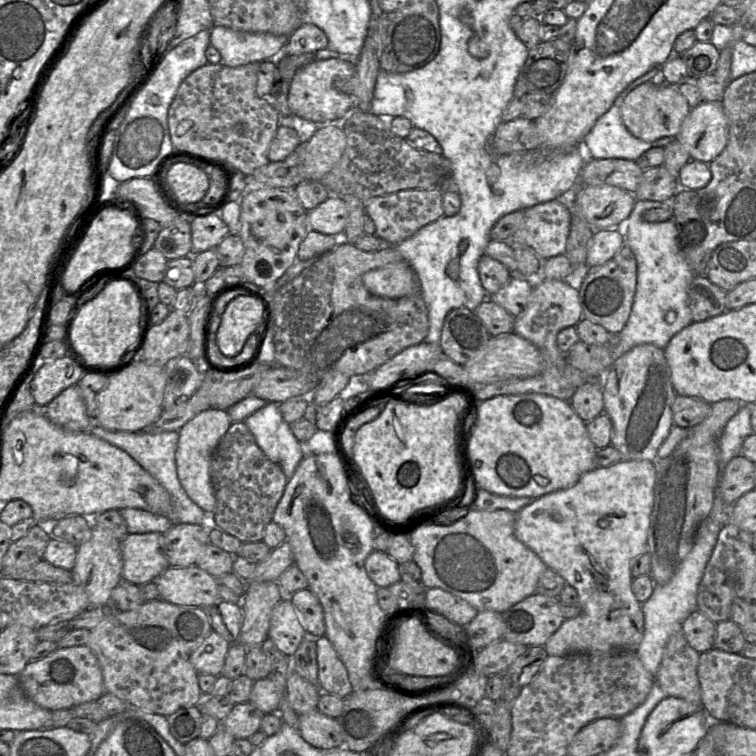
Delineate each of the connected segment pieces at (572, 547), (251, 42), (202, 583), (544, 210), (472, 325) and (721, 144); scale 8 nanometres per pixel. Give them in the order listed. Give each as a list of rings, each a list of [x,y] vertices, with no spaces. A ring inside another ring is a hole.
[[[623,459],[587,472],[574,486],[537,499],[516,514],[516,537],[558,572],[579,595],[581,613],[565,620],[544,645],[550,656],[636,650],[644,632],[642,604],[632,591],[632,561],[647,552],[648,529],[654,505],[655,461]]]
[[[213,26],[210,45],[221,54],[221,64],[239,67],[252,62],[272,60],[283,53],[288,35],[248,33],[225,26]]]
[[[168,567],[153,580],[161,599],[184,606],[208,609],[220,600],[215,578],[197,567]]]
[[[554,199],[524,210],[524,222],[512,242],[532,248],[542,260],[564,254],[572,214],[567,199]]]
[[[460,307],[446,316],[440,346],[445,356],[465,365],[487,345],[491,337],[474,311]]]
[[[705,102],[693,107],[675,137],[684,146],[690,159],[710,163],[726,147],[728,142],[728,120],[722,102]]]

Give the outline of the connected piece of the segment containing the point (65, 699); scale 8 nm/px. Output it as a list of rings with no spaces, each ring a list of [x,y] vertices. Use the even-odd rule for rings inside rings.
[[[86,645],[58,648],[43,659],[30,661],[17,677],[25,695],[50,711],[97,701],[106,693],[97,657]]]

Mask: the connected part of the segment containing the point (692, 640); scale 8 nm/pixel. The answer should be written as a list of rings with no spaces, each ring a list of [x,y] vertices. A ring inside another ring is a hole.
[[[696,609],[684,620],[682,631],[689,645],[703,653],[714,648],[716,624]]]

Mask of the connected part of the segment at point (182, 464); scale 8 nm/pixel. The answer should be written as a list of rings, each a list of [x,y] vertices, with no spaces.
[[[211,408],[197,414],[178,431],[179,439],[175,453],[178,479],[189,498],[207,514],[212,514],[216,507],[210,476],[211,458],[217,444],[231,424],[227,410]]]

